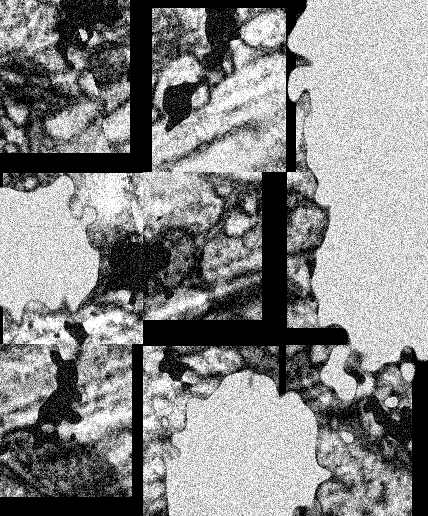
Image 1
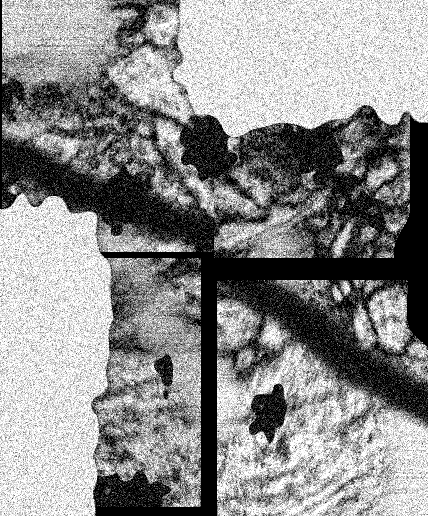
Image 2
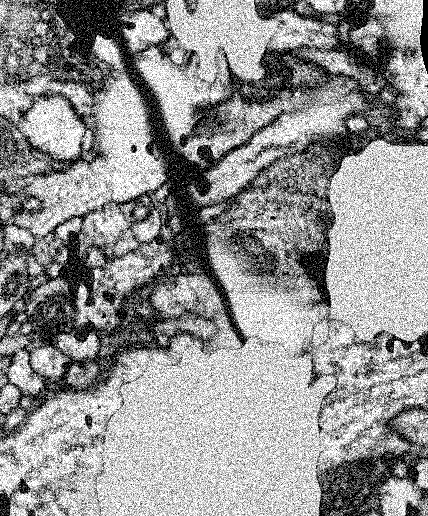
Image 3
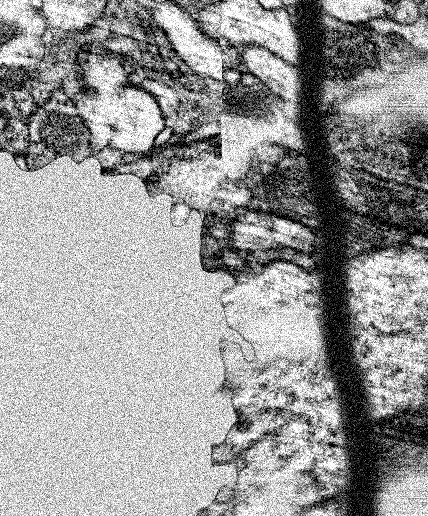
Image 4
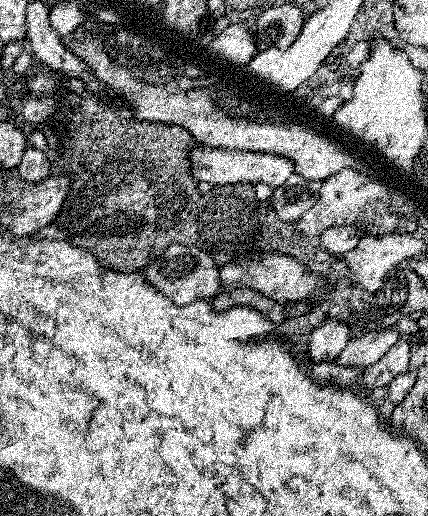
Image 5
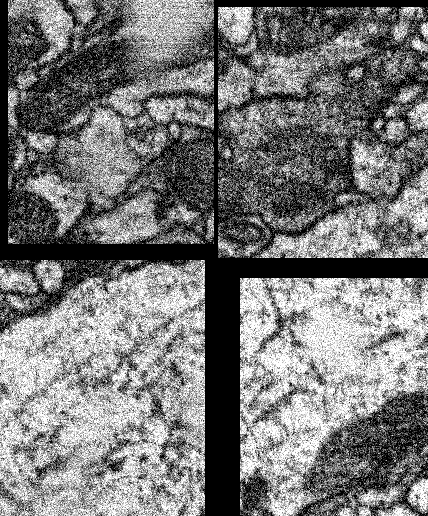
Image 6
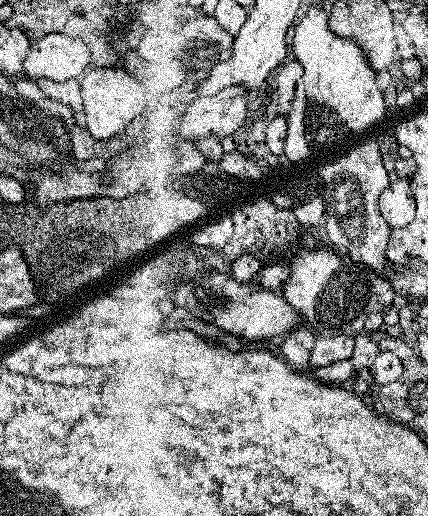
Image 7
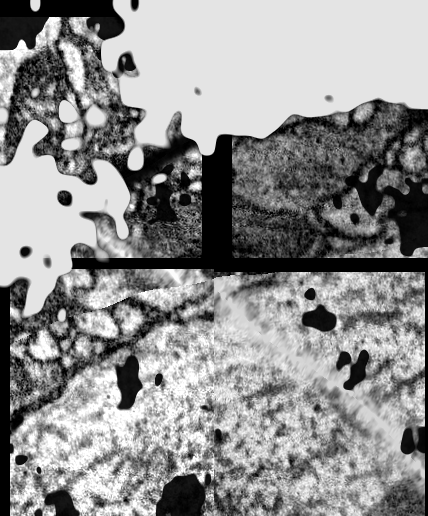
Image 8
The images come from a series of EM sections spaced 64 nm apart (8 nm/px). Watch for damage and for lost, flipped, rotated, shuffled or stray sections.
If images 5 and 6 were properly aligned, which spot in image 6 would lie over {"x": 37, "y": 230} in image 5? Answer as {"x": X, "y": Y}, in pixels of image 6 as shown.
{"x": 374, "y": 199}

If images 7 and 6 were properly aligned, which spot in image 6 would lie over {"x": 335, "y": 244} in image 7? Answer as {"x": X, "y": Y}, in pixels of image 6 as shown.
{"x": 23, "y": 167}

